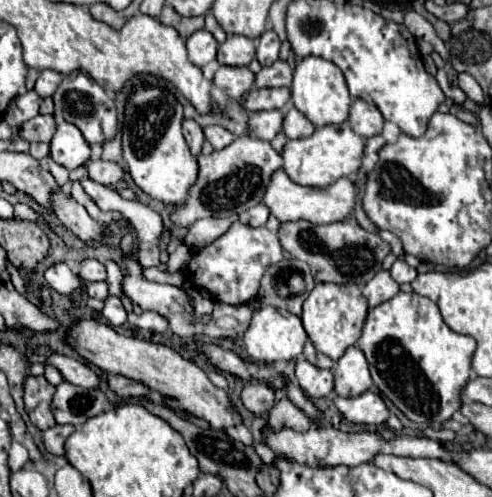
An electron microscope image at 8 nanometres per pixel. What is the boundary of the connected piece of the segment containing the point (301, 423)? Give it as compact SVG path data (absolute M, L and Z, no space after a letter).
M281 399L269 411L269 427L273 431L279 431L283 427L291 427L293 431L307 431L311 427L311 419L289 399Z

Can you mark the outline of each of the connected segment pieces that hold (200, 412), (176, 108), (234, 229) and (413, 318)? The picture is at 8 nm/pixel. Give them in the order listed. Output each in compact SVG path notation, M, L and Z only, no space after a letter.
M93 319L75 323L75 327L71 329L69 343L81 357L85 357L95 367L99 367L111 375L123 375L123 377L145 383L147 387L161 393L163 397L177 401L177 405L183 411L187 411L189 415L207 421L211 425L211 429L227 429L227 427L235 427L235 425L243 423L243 419L235 411L227 391L215 387L203 369L199 369L193 361L183 359L177 351L173 351L165 345L149 343L149 341L143 341L137 337L119 335L109 325L97 323Z
M139 87L125 109L123 127L123 157L129 173L137 187L141 187L153 199L175 205L185 203L187 191L195 185L199 165L191 155L183 133L183 107L165 89L159 87Z
M235 221L225 235L221 235L207 247L195 251L187 269L193 283L201 289L207 289L217 301L229 305L243 305L257 295L259 281L267 267L271 263L279 263L281 259L283 249L275 233L271 233L267 227L247 227Z
M397 293L387 303L369 309L357 345L369 361L373 383L409 421L441 425L459 411L461 393L471 375L475 339L451 331L431 299Z

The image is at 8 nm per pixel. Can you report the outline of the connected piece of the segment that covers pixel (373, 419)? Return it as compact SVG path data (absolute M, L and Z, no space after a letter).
M365 391L359 397L333 397L335 409L349 421L367 427L381 427L389 419L385 401L375 391Z

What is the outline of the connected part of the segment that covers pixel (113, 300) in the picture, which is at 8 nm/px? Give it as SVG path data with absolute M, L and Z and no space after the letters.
M107 297L105 299L105 309L101 311L101 315L113 325L113 327L119 327L127 321L127 311L123 309L121 301L117 297Z

